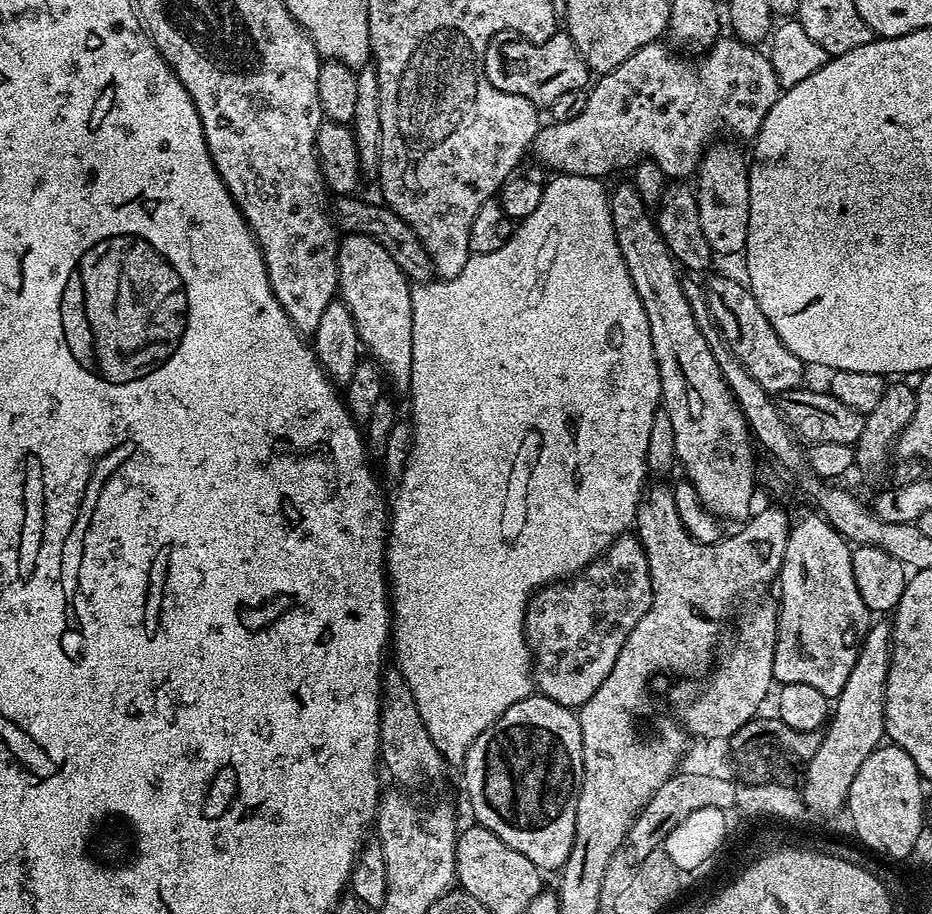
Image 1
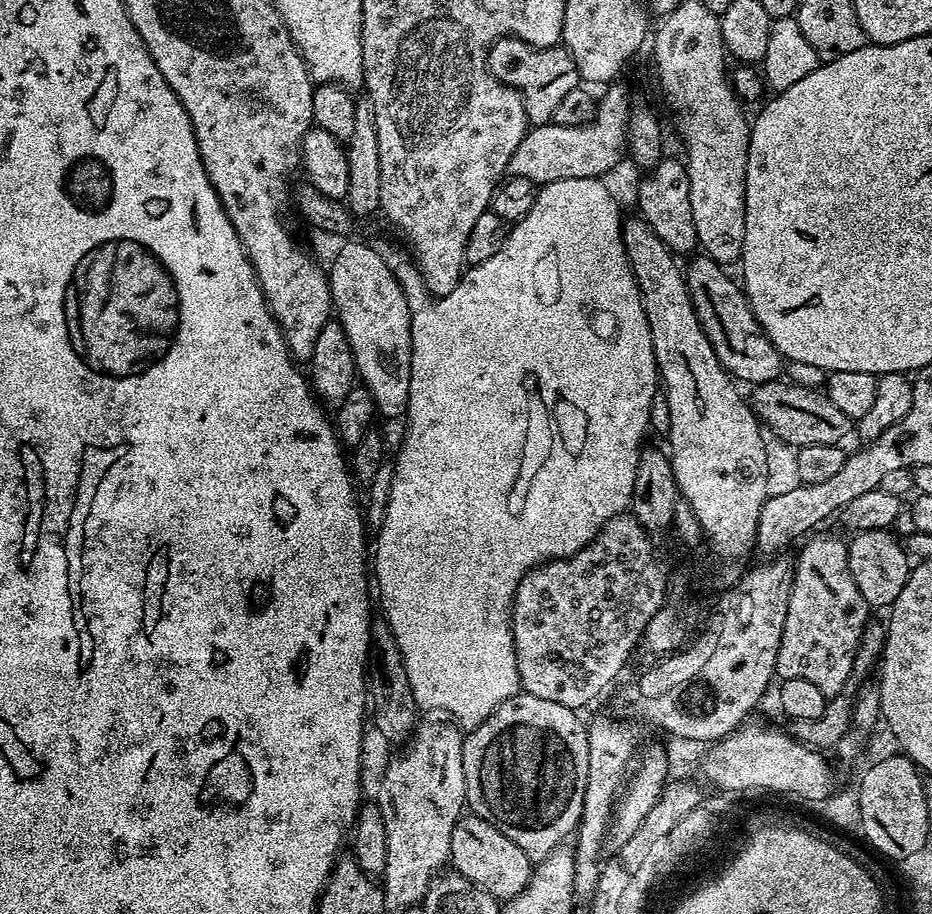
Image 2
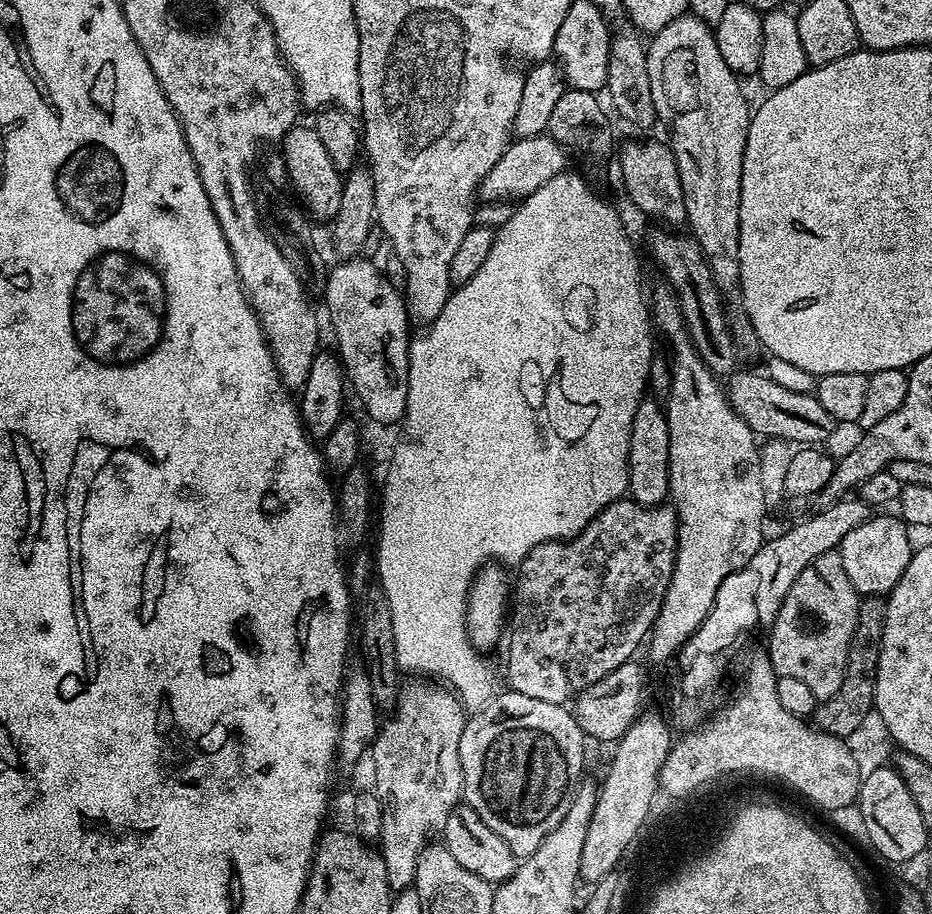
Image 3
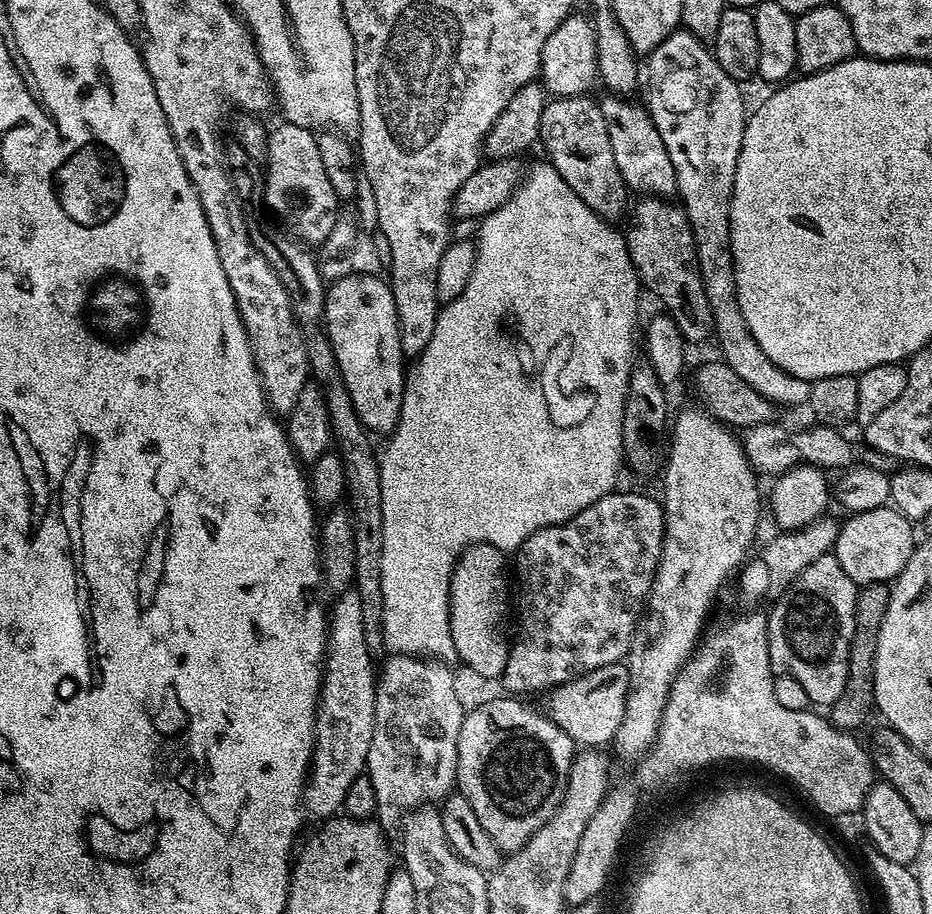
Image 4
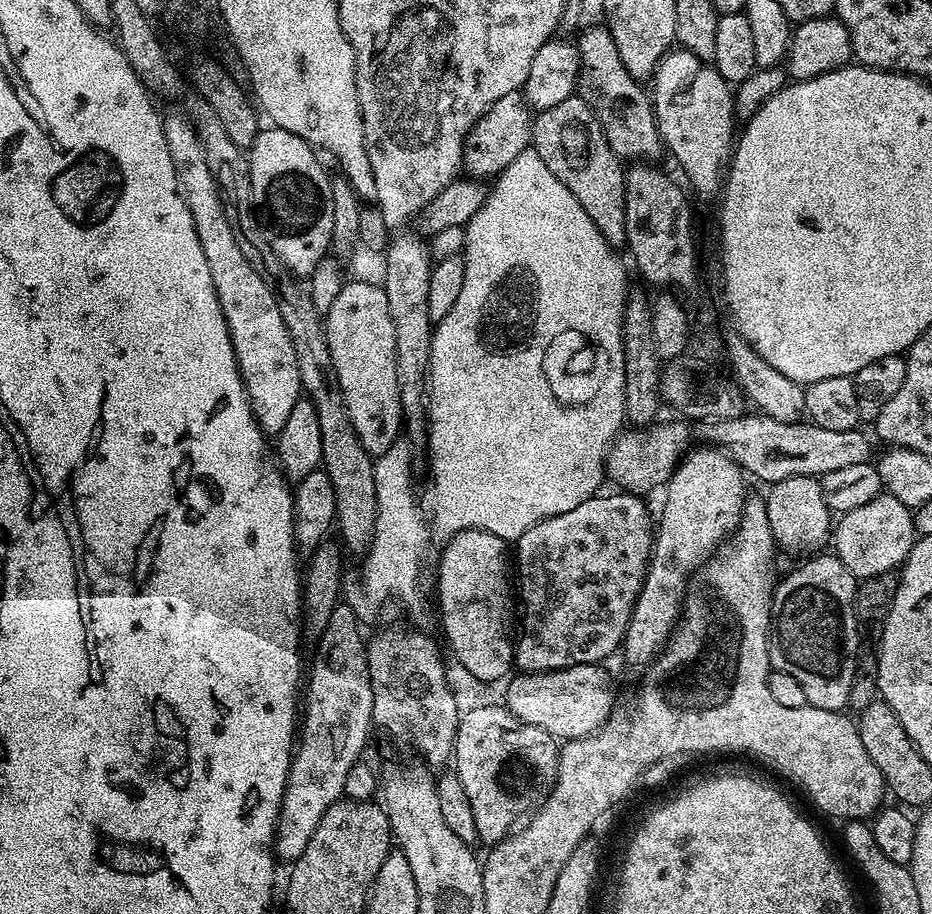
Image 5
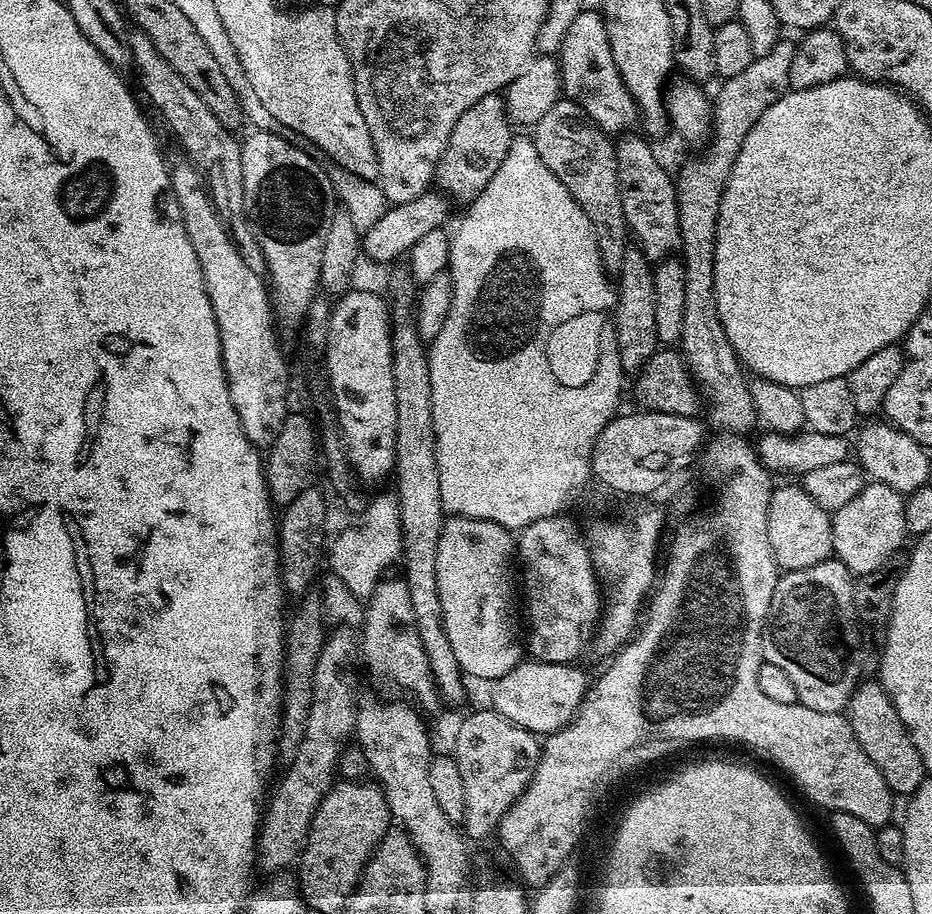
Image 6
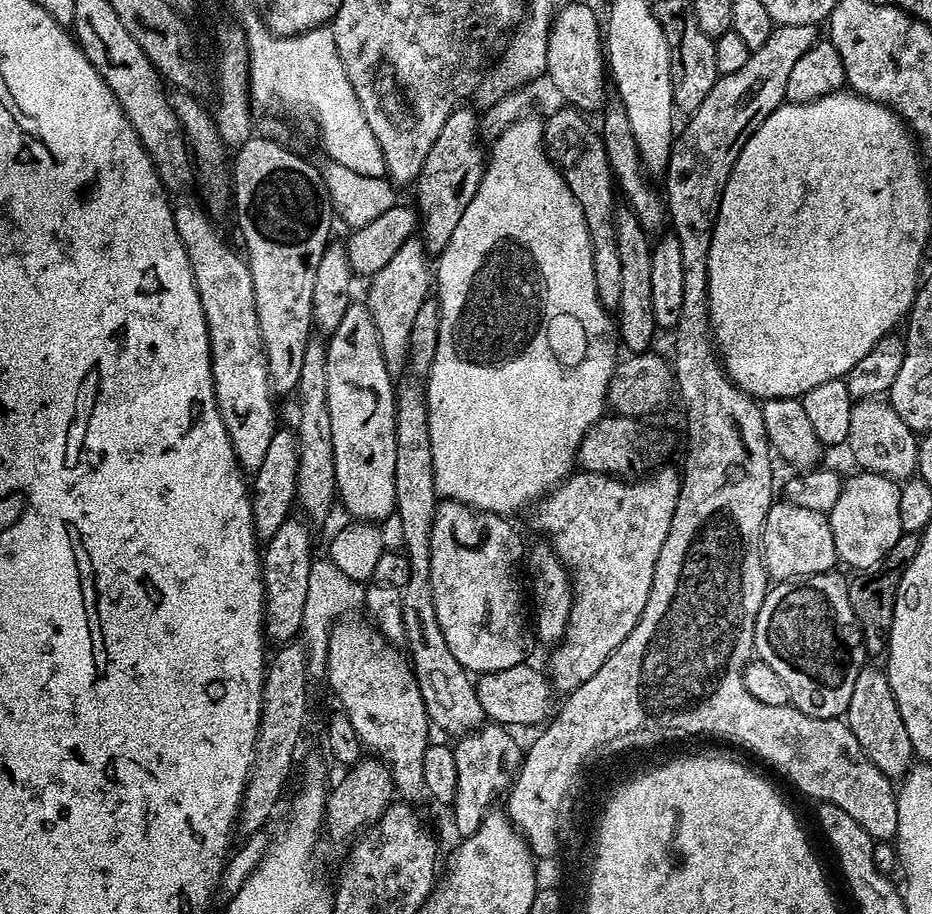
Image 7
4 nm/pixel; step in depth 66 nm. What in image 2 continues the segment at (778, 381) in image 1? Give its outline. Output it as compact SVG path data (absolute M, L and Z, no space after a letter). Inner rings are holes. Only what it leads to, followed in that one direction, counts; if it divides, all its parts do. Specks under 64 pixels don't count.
M703 254L693 255L689 260L692 261L689 262L688 268L686 264L686 279L694 314L710 346L714 348L714 354L718 356L718 362L728 371L728 375L740 382L745 380L748 386L781 379L780 352L754 318L743 287L737 281L735 284L716 260L711 260Z

